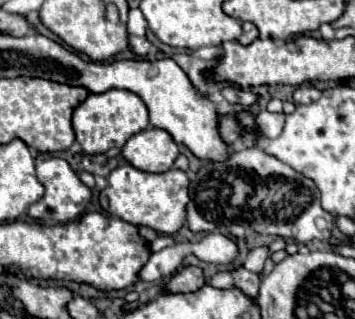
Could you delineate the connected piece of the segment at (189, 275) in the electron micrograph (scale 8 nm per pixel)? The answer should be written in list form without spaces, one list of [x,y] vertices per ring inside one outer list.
[[[187,266],[179,270],[177,274],[171,276],[171,280],[163,286],[167,294],[177,294],[177,292],[197,292],[205,284],[205,274],[197,266]]]

